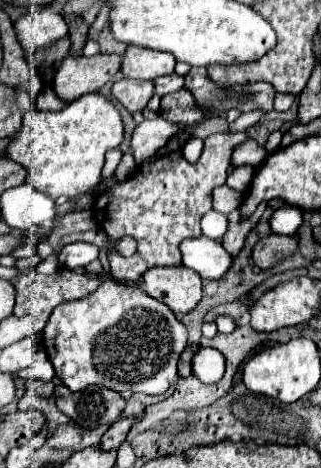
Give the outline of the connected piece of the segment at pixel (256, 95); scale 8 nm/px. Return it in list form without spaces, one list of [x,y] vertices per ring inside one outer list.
[[[190,68],[186,74],[186,90],[190,90],[200,106],[210,106],[216,110],[216,114],[228,112],[230,108],[238,108],[240,112],[250,110],[272,110],[272,98],[274,88],[266,82],[254,82],[254,84],[238,84],[230,88],[220,88],[210,78],[206,78],[206,72],[196,72],[200,68]]]

